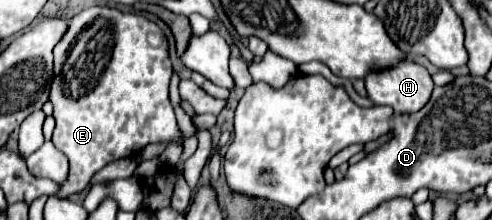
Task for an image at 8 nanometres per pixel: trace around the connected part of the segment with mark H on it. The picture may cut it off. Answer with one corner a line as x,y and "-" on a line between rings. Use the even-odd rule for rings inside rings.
403,58
399,64
391,66
389,70
383,68
383,70
367,72
365,88
373,104
385,104
385,106
391,106
395,114
403,114
403,112
417,112
419,108
425,106
425,102
431,98
431,92
433,92
433,80
421,64
413,62
411,58

